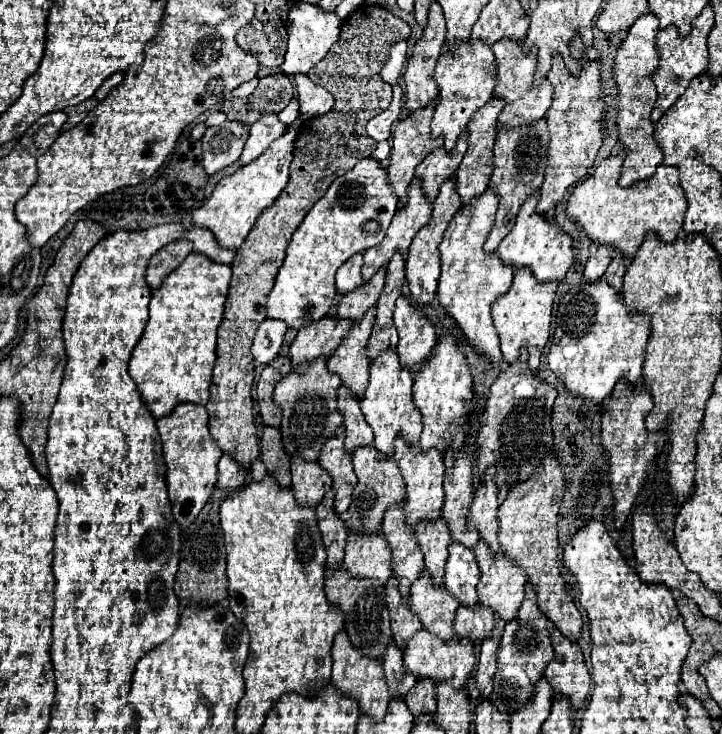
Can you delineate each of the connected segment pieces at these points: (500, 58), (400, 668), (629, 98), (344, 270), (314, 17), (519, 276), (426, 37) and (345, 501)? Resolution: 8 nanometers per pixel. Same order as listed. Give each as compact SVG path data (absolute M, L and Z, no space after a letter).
M512 38L498 40L496 44L492 44L492 50L496 56L496 64L498 64L494 96L506 100L506 106L498 116L498 126L514 128L514 126L530 124L538 118L544 118L546 110L550 108L554 88L548 82L548 78L536 78L536 66L538 66L536 50L524 52L524 44L518 40L512 40Z
M390 638L386 650L384 650L384 672L386 672L386 682L390 686L390 694L408 694L408 690L414 686L416 676L408 674L402 662L402 650L394 644Z
M648 12L640 16L634 26L628 30L626 40L618 48L616 54L616 68L614 68L614 78L616 78L616 88L618 88L618 132L620 132L620 144L626 150L626 160L624 160L624 170L620 176L620 186L634 184L638 180L646 180L654 174L654 170L662 162L662 150L656 146L654 140L654 124L650 120L654 102L656 102L656 86L652 82L652 74L656 72L660 64L660 54L656 50L656 34L658 34L658 18Z
M362 252L360 254L354 254L350 260L346 260L338 272L336 272L336 288L340 294L346 294L354 288L358 288L364 280L360 276L360 268L362 268L364 260L362 260Z
M298 2L296 6L292 6L288 14L288 52L280 70L288 76L306 74L312 66L316 66L328 54L330 46L338 40L340 24L342 20L334 12L326 12L320 6L306 4L306 2Z
M520 268L514 272L514 282L506 294L502 294L494 304L492 304L492 318L494 326L500 336L500 346L502 346L502 356L506 362L516 362L518 350L526 348L530 354L530 370L536 372L540 364L540 356L544 352L544 346L550 338L550 320L552 320L552 302L556 294L558 282L538 282L532 270Z
M432 2L430 6L430 14L428 14L428 24L420 36L420 40L416 42L414 50L412 50L412 56L406 64L406 72L404 72L404 82L406 82L406 106L410 112L418 110L418 108L424 108L428 106L436 96L438 96L438 84L434 80L434 66L436 66L436 60L442 52L442 46L446 42L446 20L444 20L444 14L442 14L442 8L438 2Z
M340 426L322 446L320 450L320 458L318 458L320 466L324 466L332 478L334 478L334 508L338 514L346 512L350 502L352 502L352 488L358 482L354 468L352 468L352 454L346 452L344 448L344 426Z

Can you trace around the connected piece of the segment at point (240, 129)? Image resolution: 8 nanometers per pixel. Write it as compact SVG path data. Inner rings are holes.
M224 120L220 126L210 126L202 136L204 170L216 174L218 170L234 164L248 140L250 128L242 122Z

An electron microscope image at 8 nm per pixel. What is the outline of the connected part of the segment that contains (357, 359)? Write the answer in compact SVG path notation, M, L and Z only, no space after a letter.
M376 308L368 310L360 322L352 324L348 334L342 338L340 346L328 358L328 368L332 374L338 374L344 384L348 384L350 392L362 398L364 386L368 384L370 360L366 354L368 338L372 334L376 318Z

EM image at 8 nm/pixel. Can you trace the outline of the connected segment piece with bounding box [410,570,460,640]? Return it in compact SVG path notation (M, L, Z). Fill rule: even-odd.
M422 570L420 578L412 582L410 600L412 600L412 612L416 612L416 616L420 618L422 626L428 632L438 634L444 640L454 636L452 624L460 602L456 602L456 598L448 594L446 588L432 586L428 570Z

